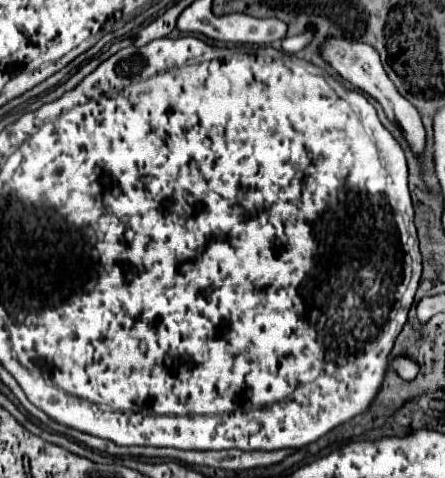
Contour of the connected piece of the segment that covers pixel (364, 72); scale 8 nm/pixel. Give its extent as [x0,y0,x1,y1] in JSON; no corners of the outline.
[321,39,425,155]

